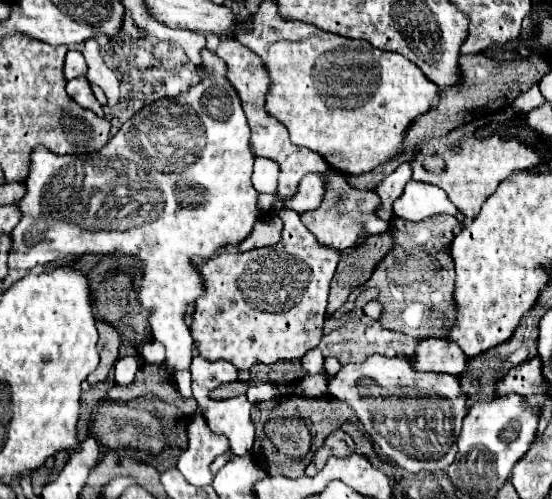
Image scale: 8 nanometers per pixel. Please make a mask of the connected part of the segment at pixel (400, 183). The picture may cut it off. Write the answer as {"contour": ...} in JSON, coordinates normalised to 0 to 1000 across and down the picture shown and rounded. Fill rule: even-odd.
{"contour":[[[732,325],[725,329],[707,353],[699,353],[688,369],[688,377],[681,377],[681,389],[688,393],[696,417],[688,417],[688,433],[696,433],[699,441],[707,441],[714,429],[710,429],[710,409],[714,401],[728,389],[736,365],[746,357],[746,333],[743,325]]]}

